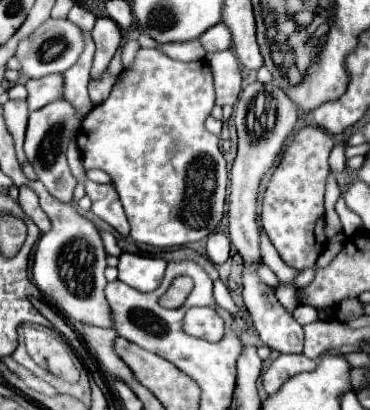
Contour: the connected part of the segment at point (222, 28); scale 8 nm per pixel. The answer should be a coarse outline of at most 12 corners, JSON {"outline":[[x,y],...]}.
{"outline":[[216,24],[200,36],[206,52],[230,50],[232,34]]}

